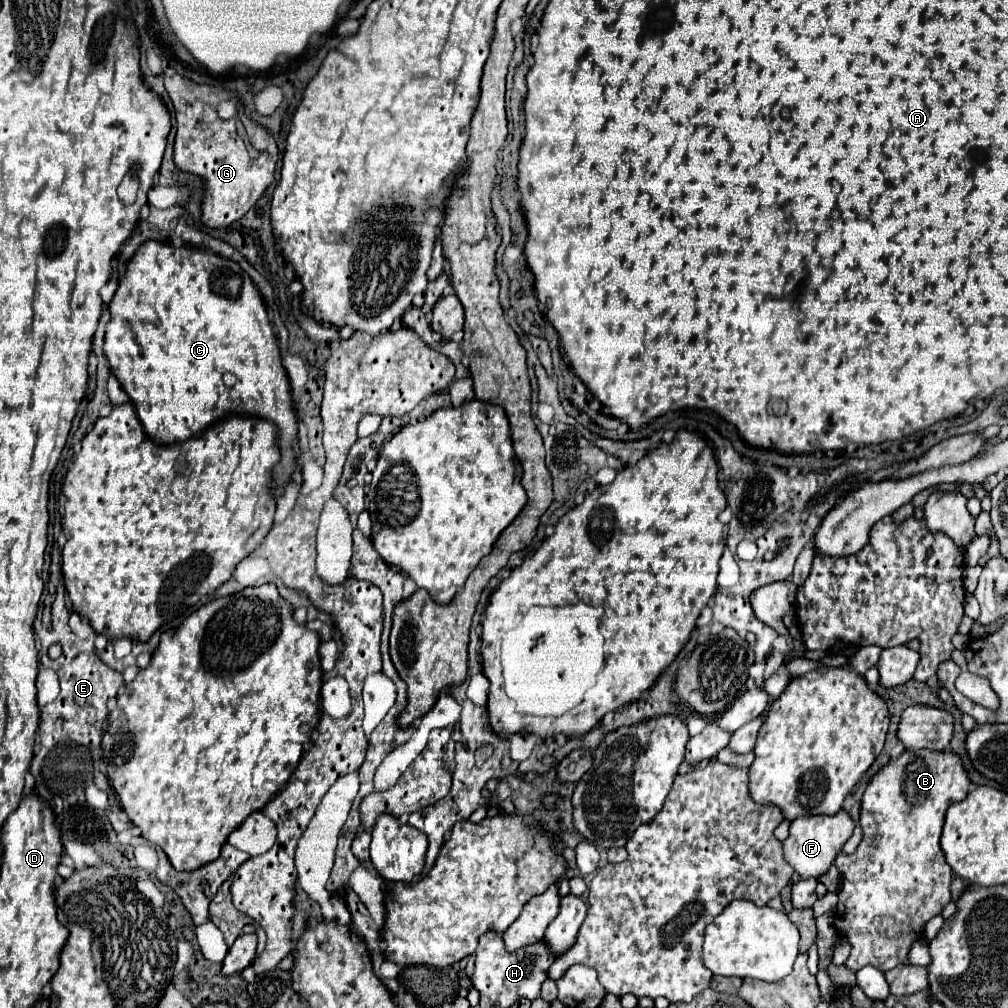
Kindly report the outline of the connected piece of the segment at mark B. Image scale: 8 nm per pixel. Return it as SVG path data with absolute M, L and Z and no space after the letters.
M930 749L900 753L898 759L888 761L870 779L862 795L860 809L860 827L864 837L852 855L838 855L834 861L842 875L834 927L852 943L852 951L846 961L852 971L862 969L864 965L878 967L880 971L890 971L900 963L908 963L908 949L912 941L920 937L926 921L934 915L940 915L944 905L950 903L952 867L946 863L940 849L940 833L946 809L950 803L962 801L968 793L968 787L970 779L962 757L956 753Z

